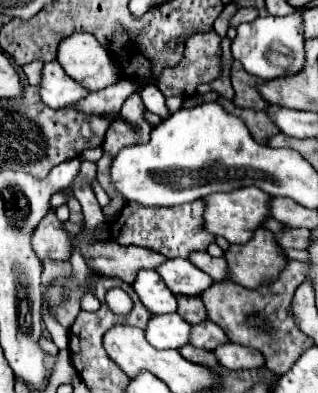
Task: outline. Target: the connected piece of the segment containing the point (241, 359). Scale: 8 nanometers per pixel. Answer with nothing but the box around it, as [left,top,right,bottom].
[214,342,264,370]

